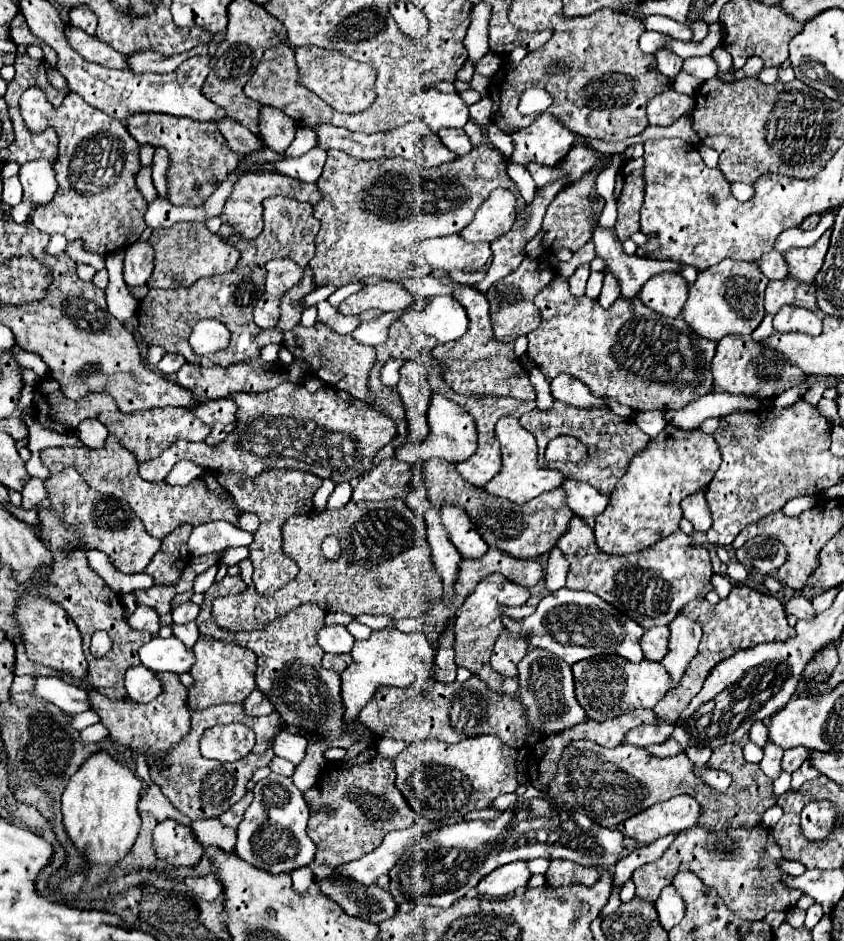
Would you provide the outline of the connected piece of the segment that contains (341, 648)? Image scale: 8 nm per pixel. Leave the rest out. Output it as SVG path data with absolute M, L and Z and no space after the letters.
M324 626L318 634L318 644L330 654L348 654L354 646L354 636L346 626Z

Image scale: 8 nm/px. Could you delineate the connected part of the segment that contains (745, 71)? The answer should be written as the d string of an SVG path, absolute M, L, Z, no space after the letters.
M752 56L752 58L736 72L736 76L738 76L738 78L758 78L760 70L762 70L762 60L760 60L758 56Z

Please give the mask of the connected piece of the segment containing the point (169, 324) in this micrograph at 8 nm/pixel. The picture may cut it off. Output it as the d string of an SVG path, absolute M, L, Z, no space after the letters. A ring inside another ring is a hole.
M284 196L278 198L268 198L266 200L266 216L264 216L264 232L256 240L240 240L240 236L232 236L232 246L240 248L240 262L238 266L222 276L210 276L194 282L188 288L176 288L176 290L150 290L146 298L140 300L138 308L138 334L140 338L150 346L162 346L170 354L182 354L188 362L198 362L206 366L232 366L242 360L250 360L260 356L260 350L266 344L280 344L284 332L292 330L300 322L300 308L292 306L290 302L300 300L302 294L308 294L314 284L312 284L312 270L308 268L310 258L314 256L314 238L320 230L320 220L314 216L314 206L312 204L300 204L298 200L290 200ZM274 258L290 258L296 264L304 268L302 280L282 296L280 304L280 320L274 328L264 330L258 328L252 320L252 308L254 302L260 300L264 294L264 284L266 284L266 262ZM202 318L216 318L220 320L232 334L230 346L222 350L220 354L210 354L206 358L194 354L194 350L188 344L188 336L194 328L194 324Z

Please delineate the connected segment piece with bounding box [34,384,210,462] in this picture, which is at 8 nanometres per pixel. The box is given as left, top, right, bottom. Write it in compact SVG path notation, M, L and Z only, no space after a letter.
M54 384L54 390L50 388L48 394L42 392L42 388L36 388L34 392L34 406L36 410L44 410L48 420L38 420L40 424L44 424L46 428L60 432L60 434L68 434L74 432L78 428L80 422L94 418L100 420L108 432L112 436L116 436L124 448L128 448L138 462L148 462L152 458L158 458L164 450L168 450L176 440L194 440L194 442L202 442L210 428L206 424L202 424L200 420L196 420L192 416L192 412L184 410L184 408L176 408L176 406L164 406L164 408L154 408L154 410L146 410L144 414L124 414L118 410L116 402L112 400L112 396L108 394L88 394L82 400L70 400L64 396L64 392L60 390L58 384Z

